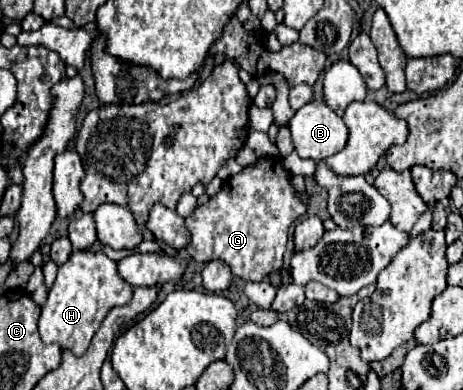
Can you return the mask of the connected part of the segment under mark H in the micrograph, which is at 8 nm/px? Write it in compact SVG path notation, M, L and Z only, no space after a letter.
M74 251L70 259L58 267L58 277L42 307L38 321L42 341L58 343L74 355L84 355L106 313L116 305L126 305L132 299L132 291L134 287L118 275L118 265L102 251Z

